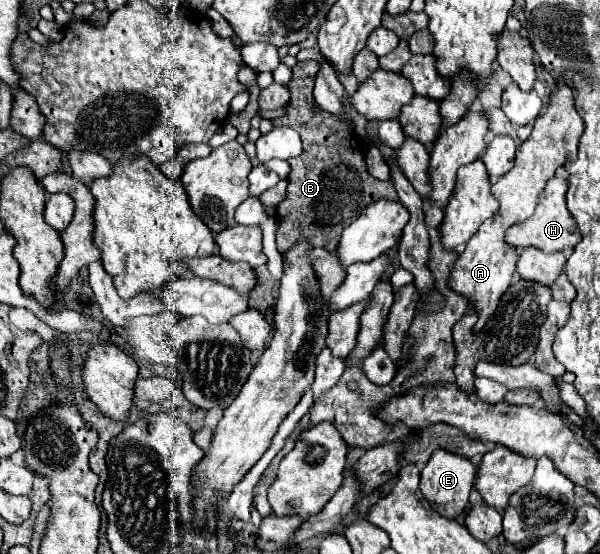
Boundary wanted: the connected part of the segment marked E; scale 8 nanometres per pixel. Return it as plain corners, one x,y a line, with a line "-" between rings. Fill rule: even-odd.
436,449
430,461
426,463
426,467
422,469
420,491
426,497
426,501
430,503
430,507
436,509
442,517
456,519
468,503
468,495
470,495
470,489
474,487
474,479
476,479
476,465
470,459
448,453
444,449

